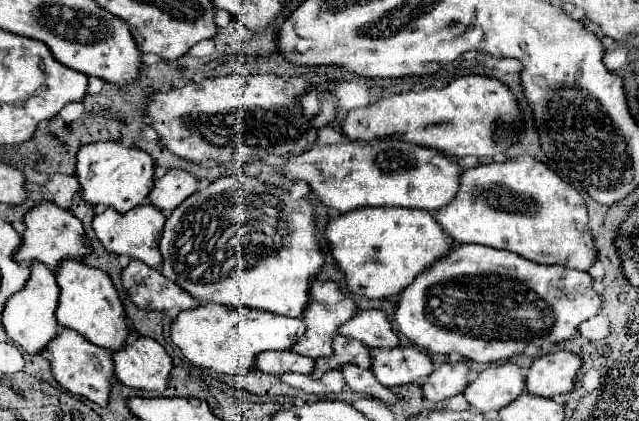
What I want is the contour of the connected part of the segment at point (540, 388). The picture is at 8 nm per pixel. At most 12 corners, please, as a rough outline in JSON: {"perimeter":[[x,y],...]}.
{"perimeter":[[539,356],[527,392],[553,398],[573,390],[581,356]]}

